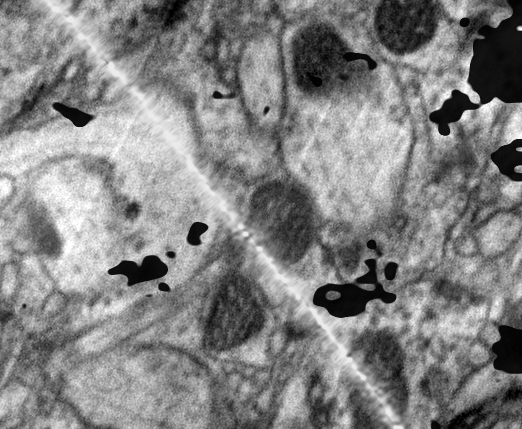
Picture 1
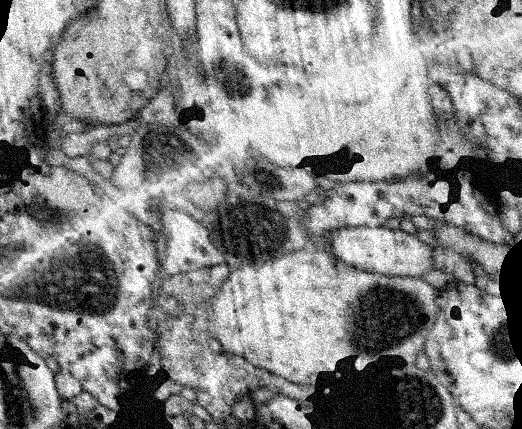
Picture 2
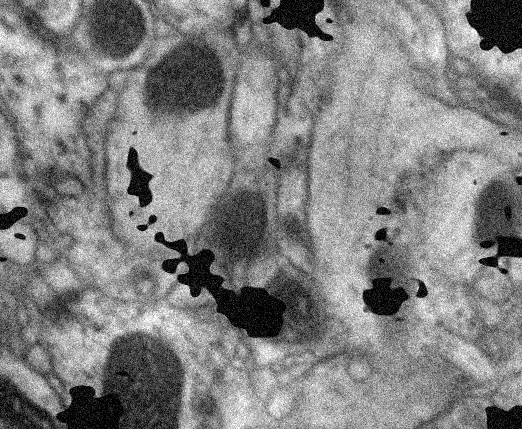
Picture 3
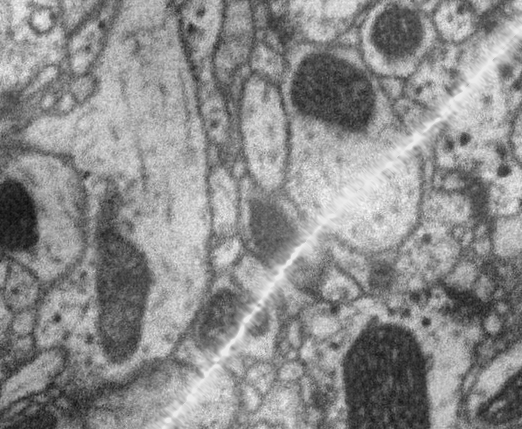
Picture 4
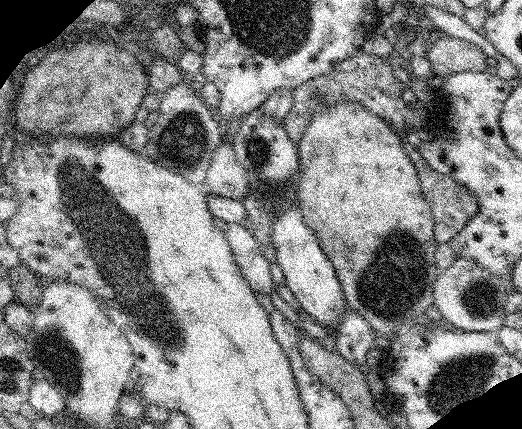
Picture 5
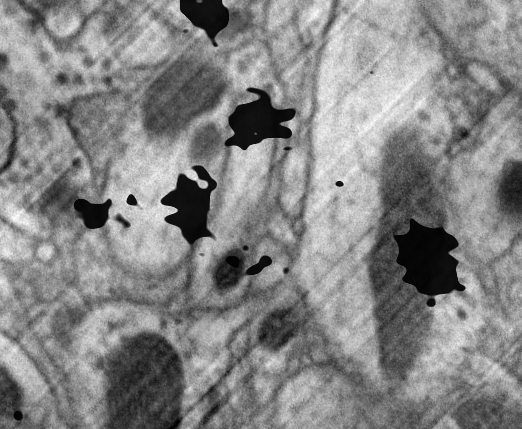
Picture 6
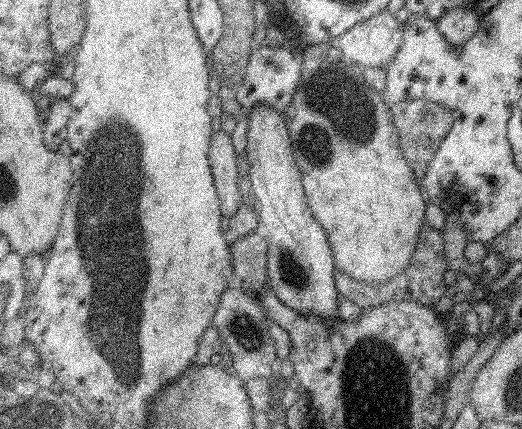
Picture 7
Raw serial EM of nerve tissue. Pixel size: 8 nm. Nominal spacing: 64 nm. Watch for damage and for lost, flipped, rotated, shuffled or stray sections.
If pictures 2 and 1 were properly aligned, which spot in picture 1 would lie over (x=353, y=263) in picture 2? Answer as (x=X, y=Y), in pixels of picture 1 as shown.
(x=282, y=112)

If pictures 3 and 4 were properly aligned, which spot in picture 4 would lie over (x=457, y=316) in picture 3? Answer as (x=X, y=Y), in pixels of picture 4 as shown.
(x=58, y=323)

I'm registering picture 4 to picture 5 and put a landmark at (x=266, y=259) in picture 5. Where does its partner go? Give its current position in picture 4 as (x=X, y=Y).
(x=236, y=181)

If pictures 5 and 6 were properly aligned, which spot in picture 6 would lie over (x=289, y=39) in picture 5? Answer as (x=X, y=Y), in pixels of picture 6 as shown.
(x=141, y=346)

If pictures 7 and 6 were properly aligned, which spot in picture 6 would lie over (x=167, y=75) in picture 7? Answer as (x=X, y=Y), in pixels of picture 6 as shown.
(x=354, y=75)

